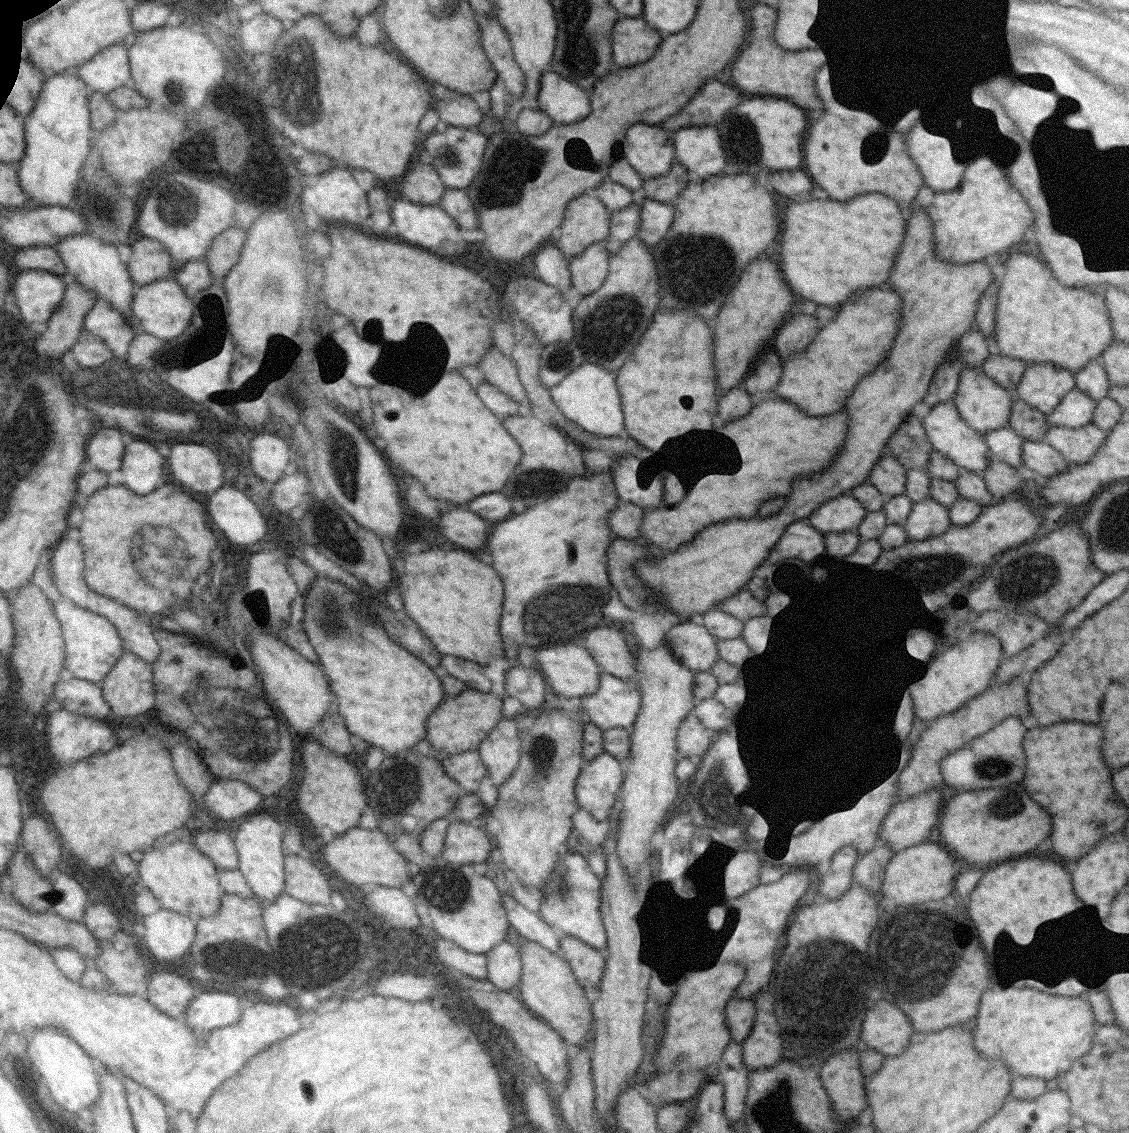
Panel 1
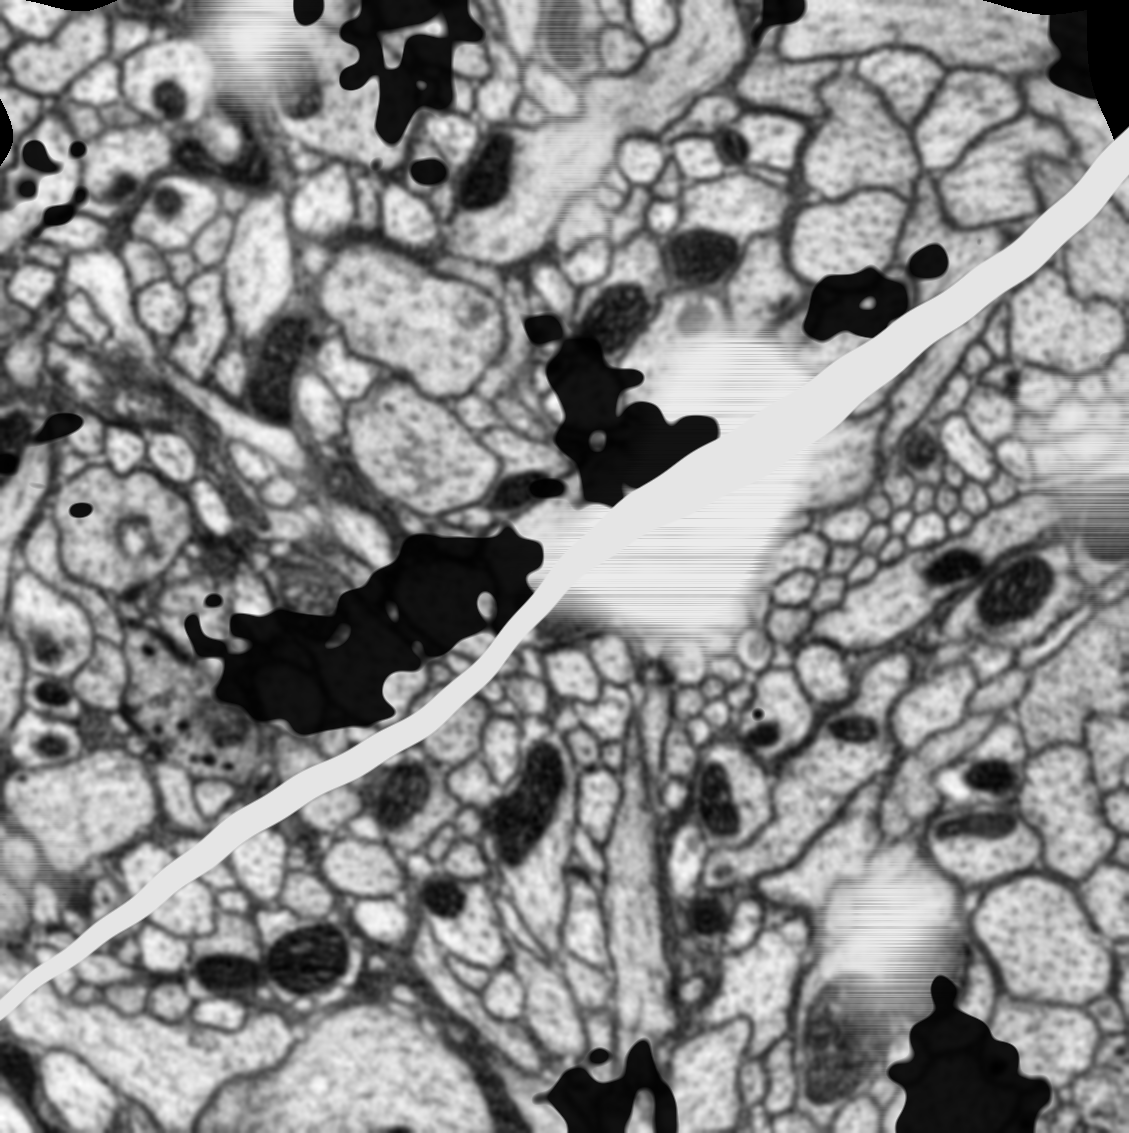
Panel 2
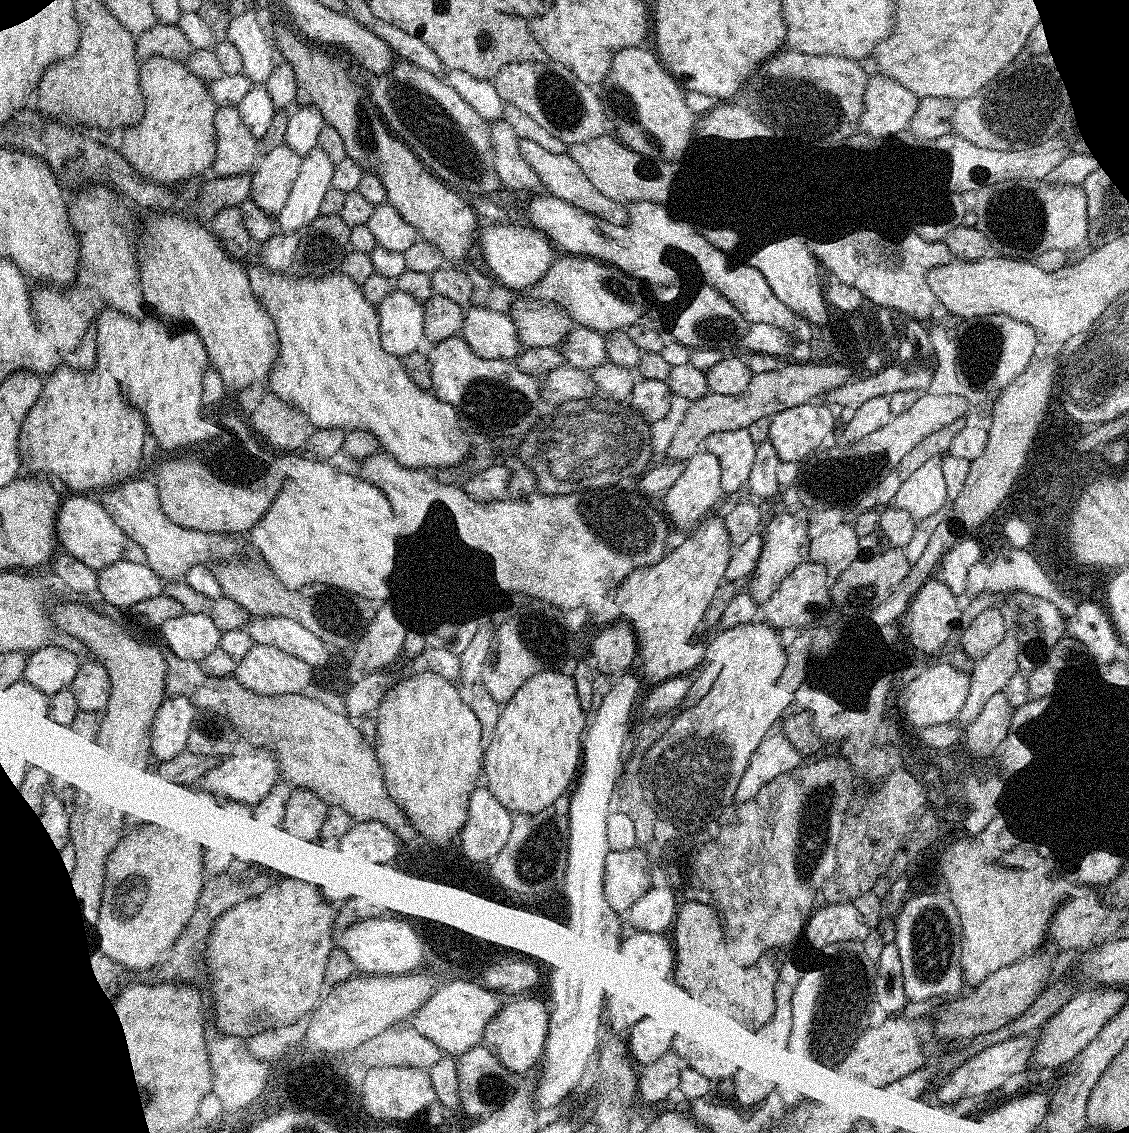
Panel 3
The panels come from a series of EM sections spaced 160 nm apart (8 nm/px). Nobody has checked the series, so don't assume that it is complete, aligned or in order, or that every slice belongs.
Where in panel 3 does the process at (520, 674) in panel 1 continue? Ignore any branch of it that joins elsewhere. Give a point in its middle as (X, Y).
(744, 519)

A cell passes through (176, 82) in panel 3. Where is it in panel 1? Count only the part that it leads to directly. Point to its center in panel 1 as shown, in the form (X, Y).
(1038, 321)

